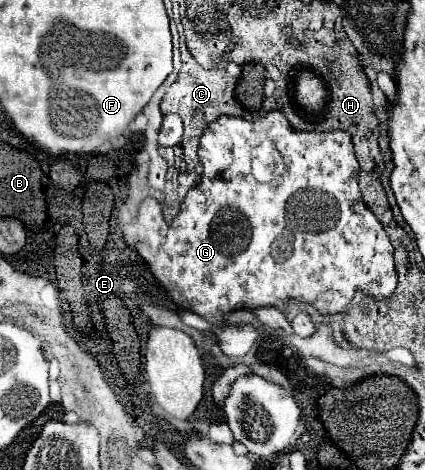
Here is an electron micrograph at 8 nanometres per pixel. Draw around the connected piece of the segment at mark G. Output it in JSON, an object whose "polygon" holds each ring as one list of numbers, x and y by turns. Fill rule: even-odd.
{"polygon":[[270,111,266,117,258,119,258,121,246,121,240,117,228,117,228,115,220,115,218,119,214,119,214,123,210,123,210,127,206,127,206,131,200,137,200,145,198,145,198,157,202,163,202,175,200,175,200,183,194,185,181,204,178,215,172,219,172,223,164,221,162,215,162,245,152,245,154,239,160,241,160,213,162,207,154,197,146,197,140,207,138,213,132,223,126,227,126,242,130,247,134,247,140,257,146,261,150,273,158,279,158,283,162,287,166,287,166,295,180,307,186,311,192,311,196,315,200,315,202,319,206,319,208,323,220,323,228,317,228,313,236,311,236,309,256,309,256,307,268,307,268,305,280,305,284,299,292,297,292,299,300,299,300,301,308,301,312,305,316,305,316,309,320,313,340,313,352,299,354,291,364,291,364,293,372,293,378,299,388,297,394,289,396,289,396,269,394,269,394,259,392,259,392,243,386,235,386,231,382,229,380,221,372,215,372,211,366,209,366,205,362,203,362,193,358,187,358,175,360,175,360,165,358,159,354,155,352,149,352,137,348,131,344,129,332,129,332,131,296,131,290,127,286,115,280,115,280,111]]}

